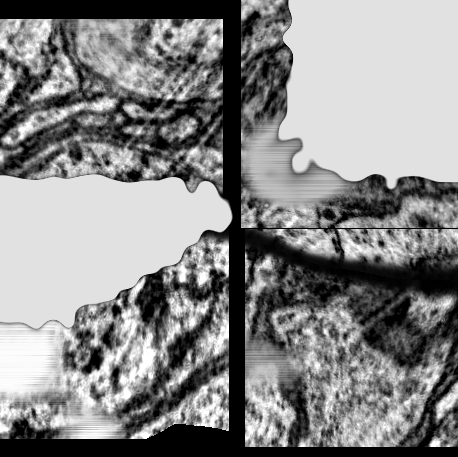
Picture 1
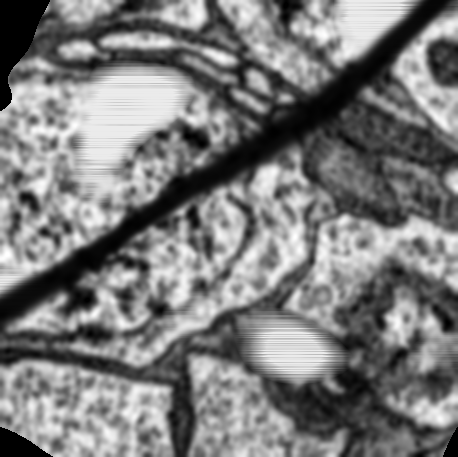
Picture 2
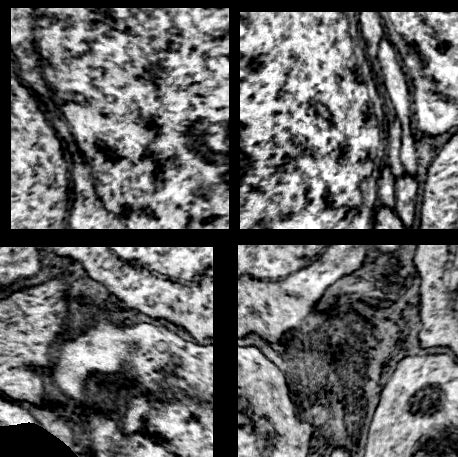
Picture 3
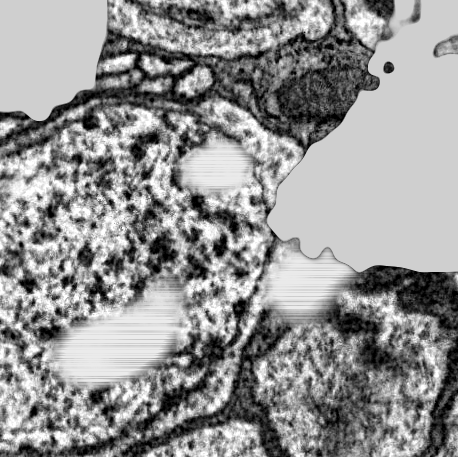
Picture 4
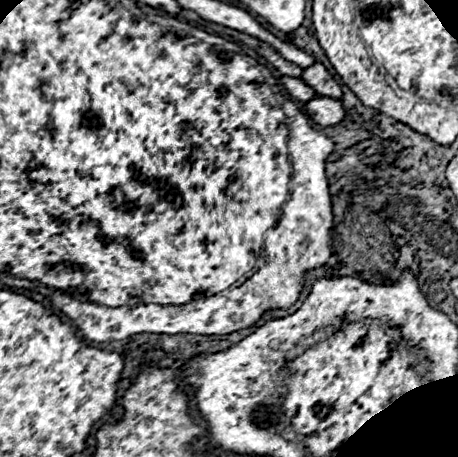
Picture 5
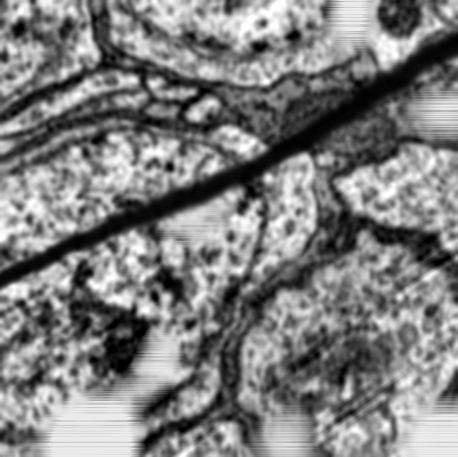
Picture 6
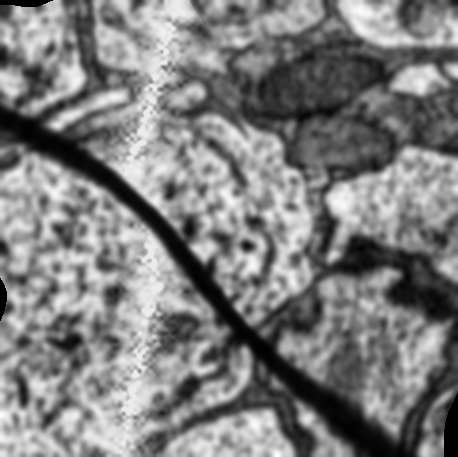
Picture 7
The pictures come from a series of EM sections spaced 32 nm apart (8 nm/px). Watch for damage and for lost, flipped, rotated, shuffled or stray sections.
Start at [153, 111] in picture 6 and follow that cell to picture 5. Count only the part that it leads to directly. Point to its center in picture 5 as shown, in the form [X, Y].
[302, 93]

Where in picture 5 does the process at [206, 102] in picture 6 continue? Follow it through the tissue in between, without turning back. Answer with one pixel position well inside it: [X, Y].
[325, 112]

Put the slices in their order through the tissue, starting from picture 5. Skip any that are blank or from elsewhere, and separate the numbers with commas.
5, 3, 2, 1, 4, 7, 6

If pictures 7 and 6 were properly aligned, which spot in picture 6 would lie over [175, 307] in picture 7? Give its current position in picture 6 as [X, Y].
[146, 311]

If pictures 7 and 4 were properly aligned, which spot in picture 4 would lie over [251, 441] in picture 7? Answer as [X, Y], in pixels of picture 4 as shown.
[229, 456]

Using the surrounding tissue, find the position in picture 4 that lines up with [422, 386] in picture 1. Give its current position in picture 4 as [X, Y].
[421, 398]

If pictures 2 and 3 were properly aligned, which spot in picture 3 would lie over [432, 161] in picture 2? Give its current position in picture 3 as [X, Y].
[347, 427]

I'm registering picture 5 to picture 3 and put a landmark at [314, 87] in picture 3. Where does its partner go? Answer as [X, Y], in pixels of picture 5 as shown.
[149, 83]

